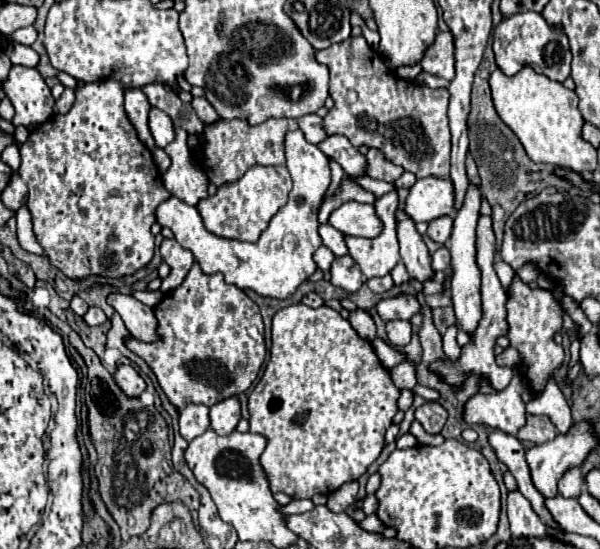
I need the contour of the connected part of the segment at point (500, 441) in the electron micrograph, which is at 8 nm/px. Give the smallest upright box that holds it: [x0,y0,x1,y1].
[488,430,558,528]

